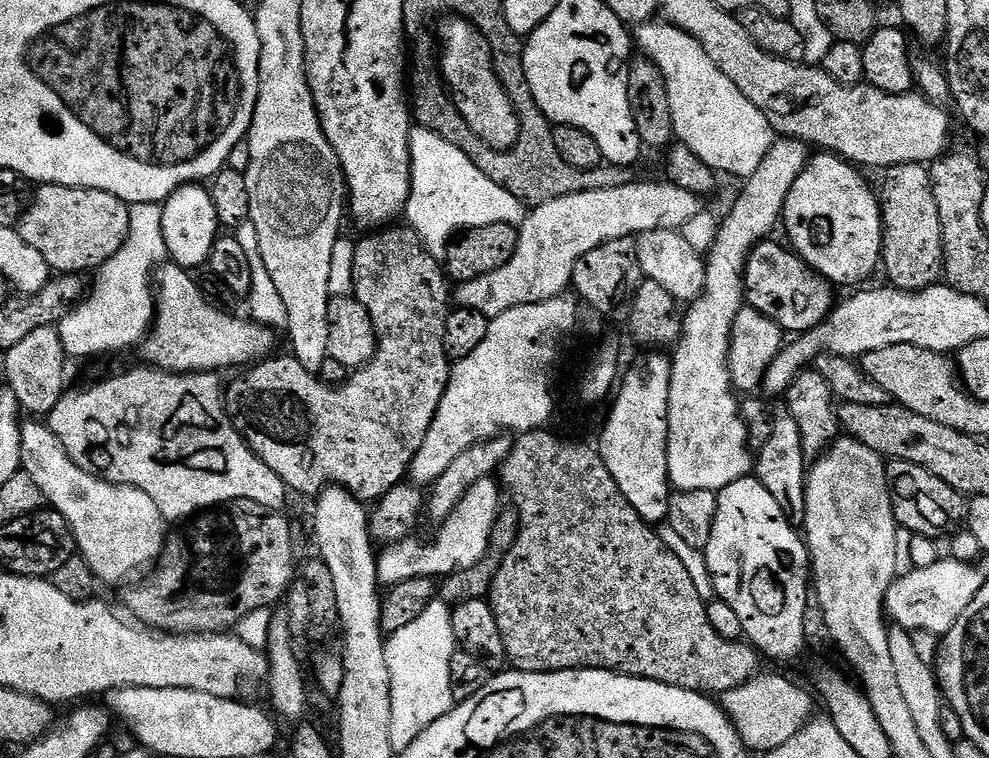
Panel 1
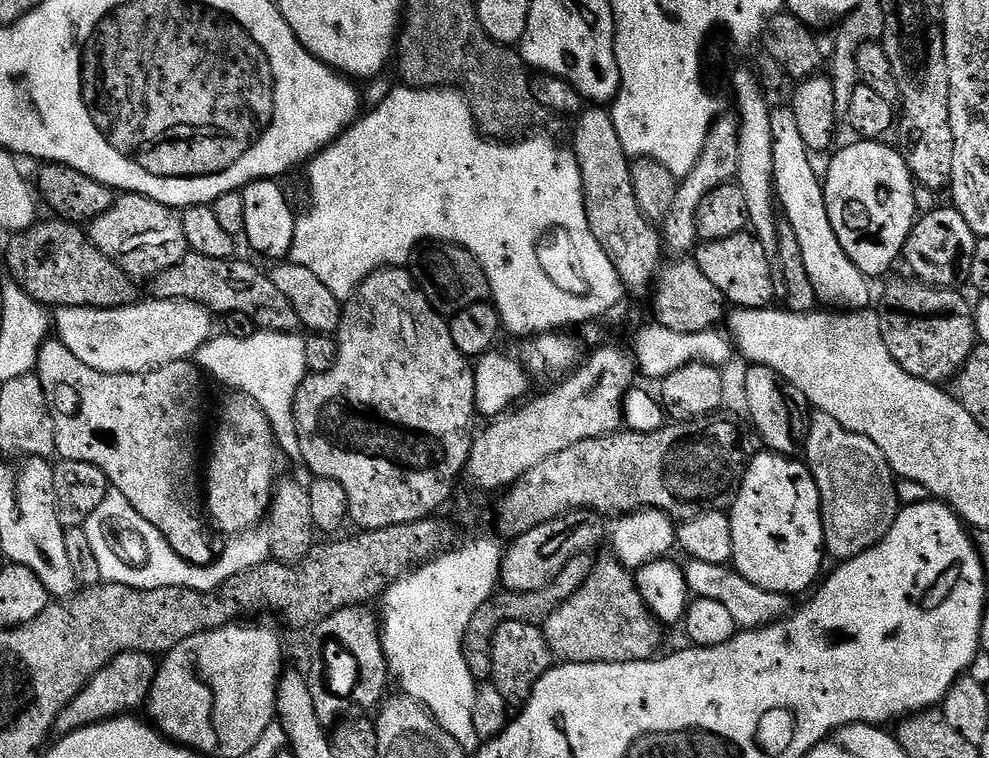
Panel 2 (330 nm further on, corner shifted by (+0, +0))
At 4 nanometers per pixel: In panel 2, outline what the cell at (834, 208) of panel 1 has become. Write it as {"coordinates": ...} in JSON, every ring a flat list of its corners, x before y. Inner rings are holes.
{"coordinates":[[880,140,855,141,849,148,844,148,828,164,828,177,823,177,826,210,830,214,830,226,834,226,834,234,838,234,838,242,842,242,842,250,869,278,880,276,892,263,901,259,904,243,907,242,912,228,916,225,917,185,910,169,906,166,904,157,895,147,887,148]]}

